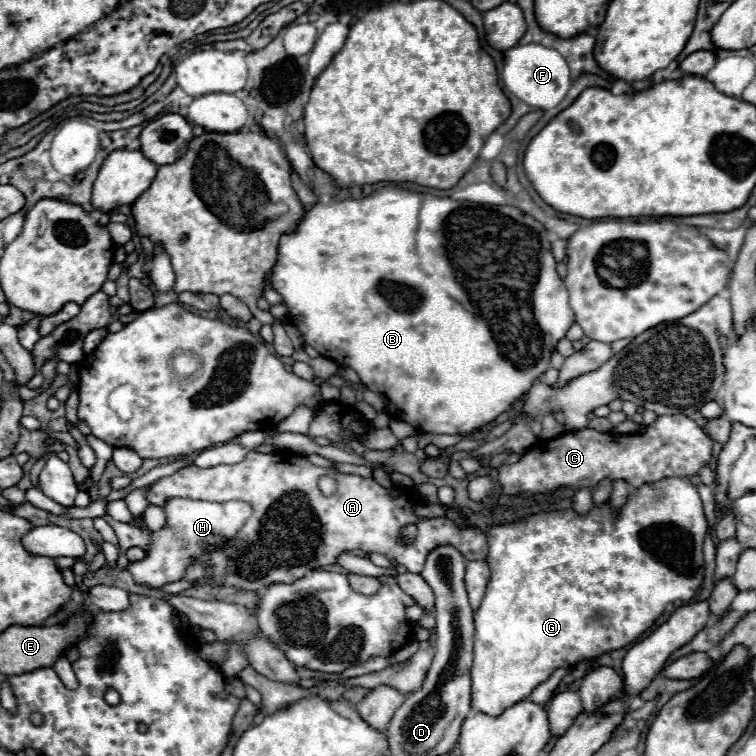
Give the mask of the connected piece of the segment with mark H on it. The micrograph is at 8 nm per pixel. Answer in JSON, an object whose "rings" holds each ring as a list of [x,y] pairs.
{"rings":[[[170,498],[164,506],[166,512],[166,526],[158,532],[152,532],[152,544],[146,552],[146,558],[128,566],[134,582],[138,586],[162,588],[168,582],[182,580],[184,568],[192,562],[192,558],[212,552],[226,544],[232,534],[246,522],[250,516],[250,506],[246,502],[204,502],[204,500],[190,500],[190,498]]]}

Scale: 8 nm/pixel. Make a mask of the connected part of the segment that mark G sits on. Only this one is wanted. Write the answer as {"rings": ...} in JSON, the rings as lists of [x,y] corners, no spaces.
{"rings":[[[686,478],[644,484],[630,494],[618,520],[612,518],[606,504],[602,508],[594,506],[586,516],[566,510],[490,528],[486,562],[490,564],[492,576],[482,604],[474,612],[472,708],[488,716],[500,716],[506,708],[526,700],[556,668],[572,668],[582,660],[624,648],[654,626],[666,604],[694,600],[706,572],[702,554],[706,534],[708,520],[702,500]]]}

